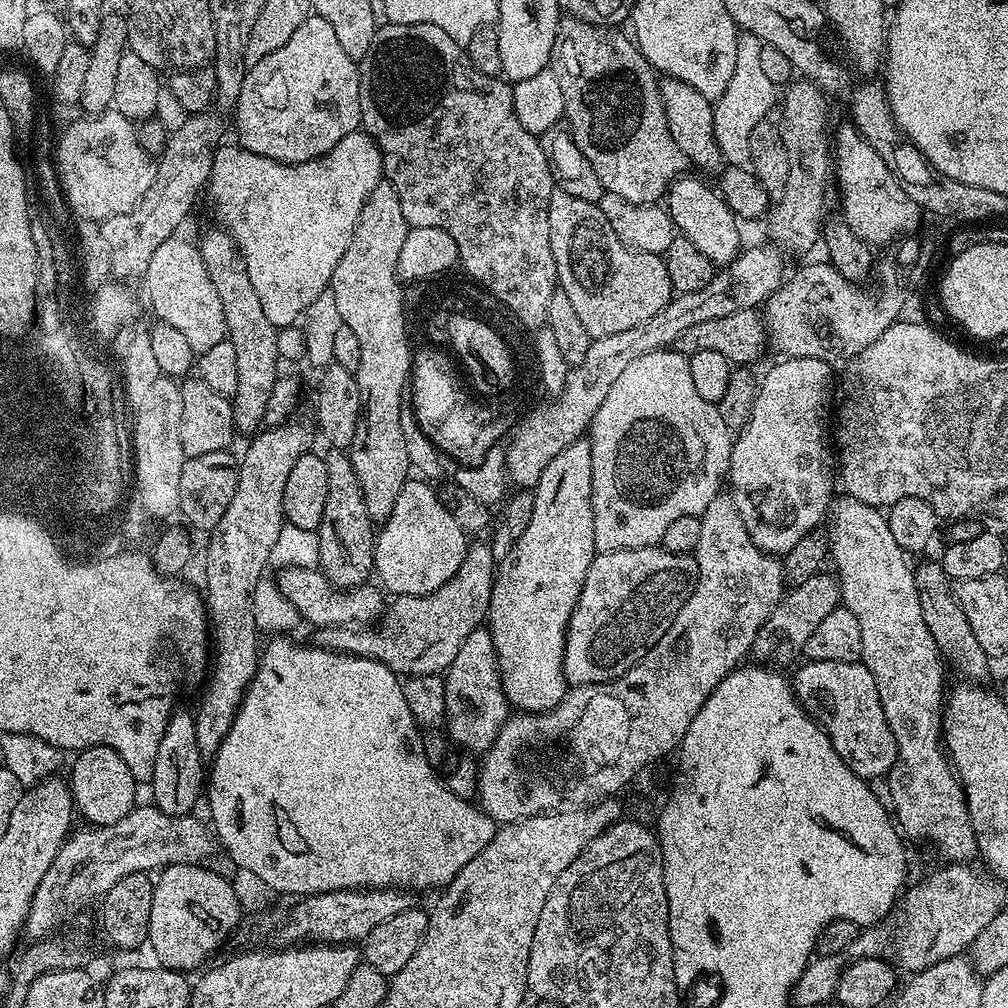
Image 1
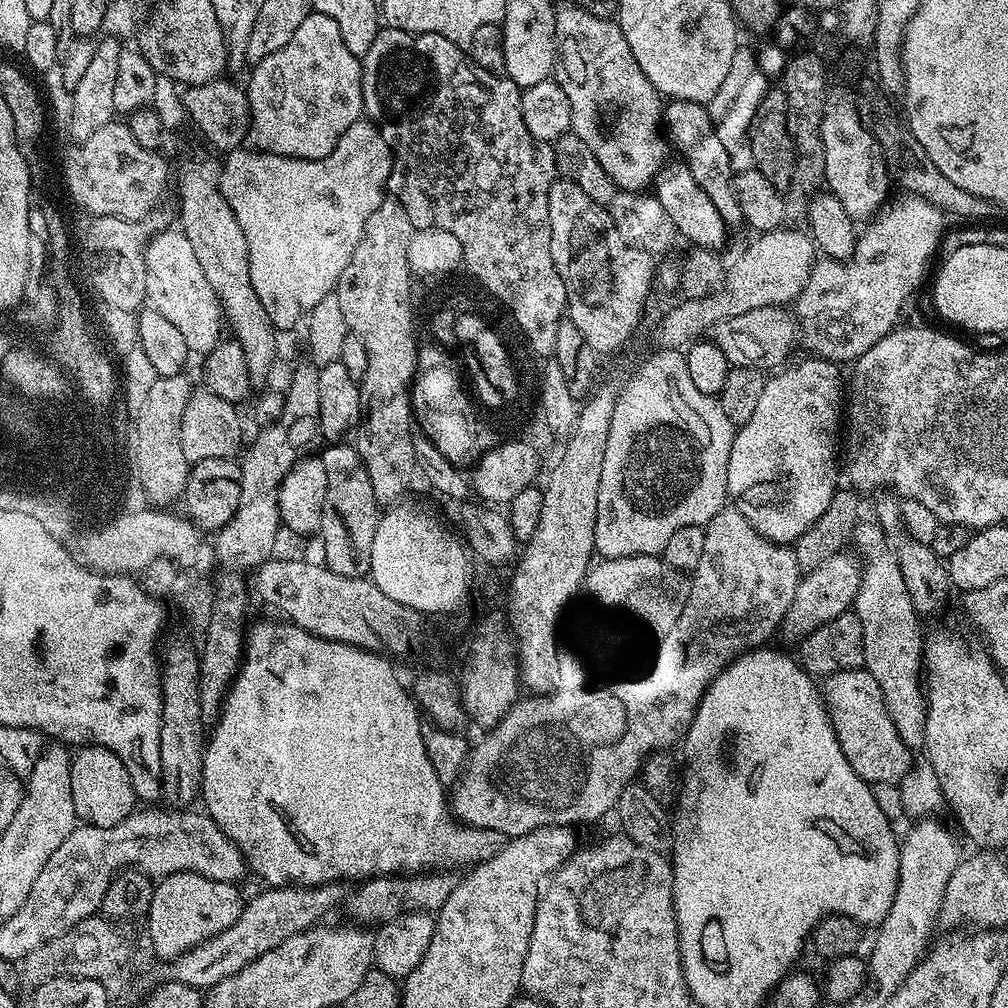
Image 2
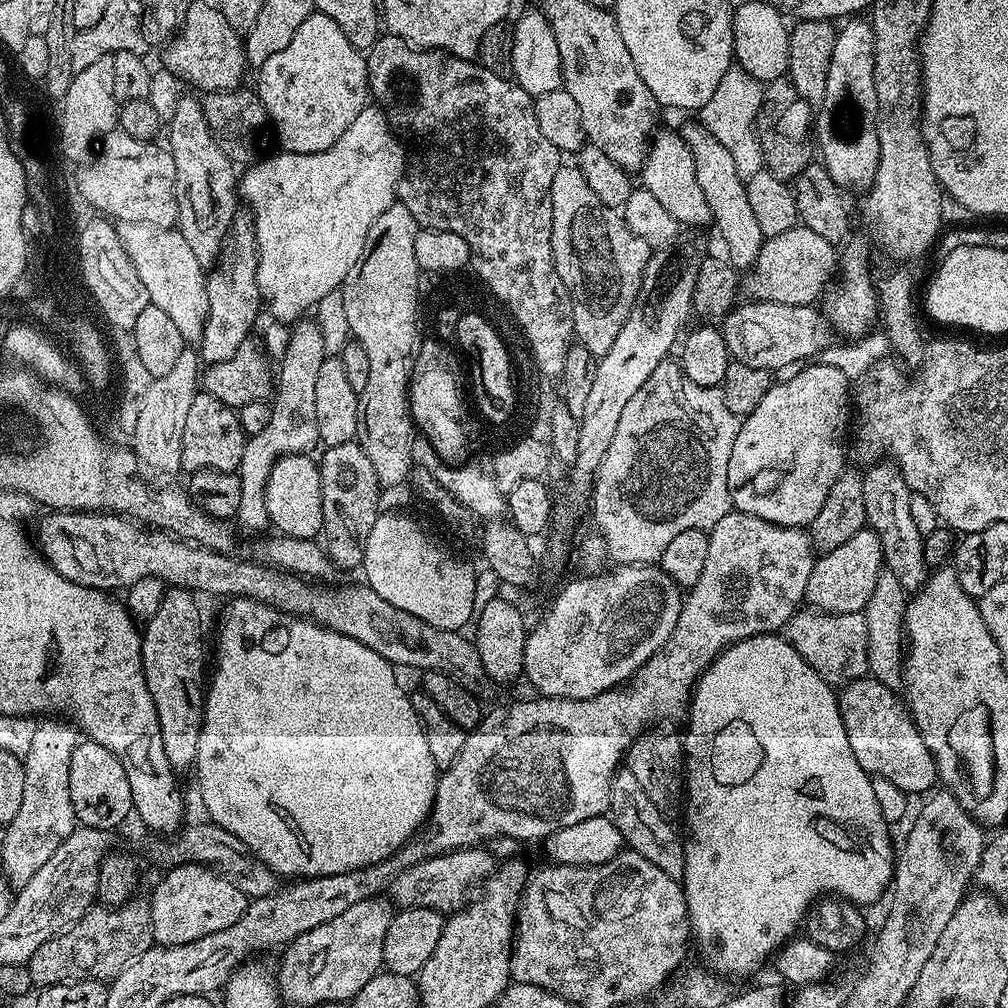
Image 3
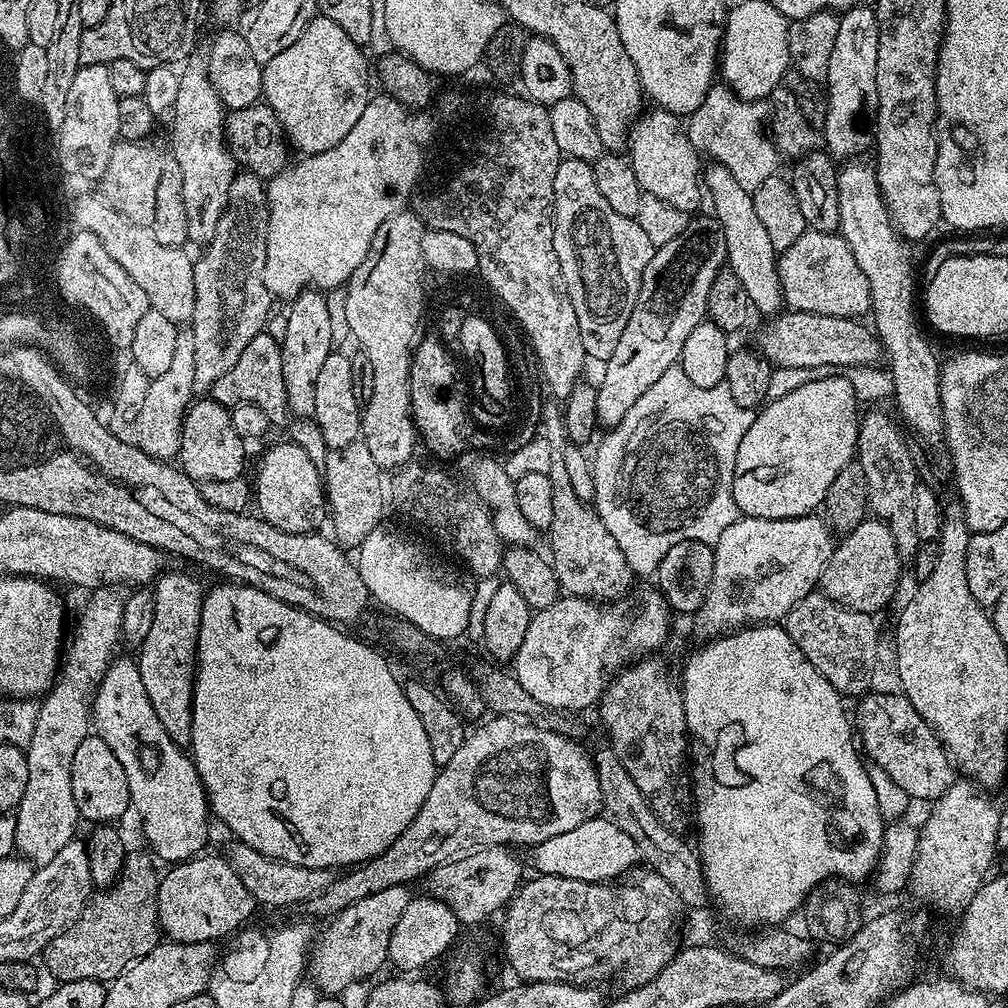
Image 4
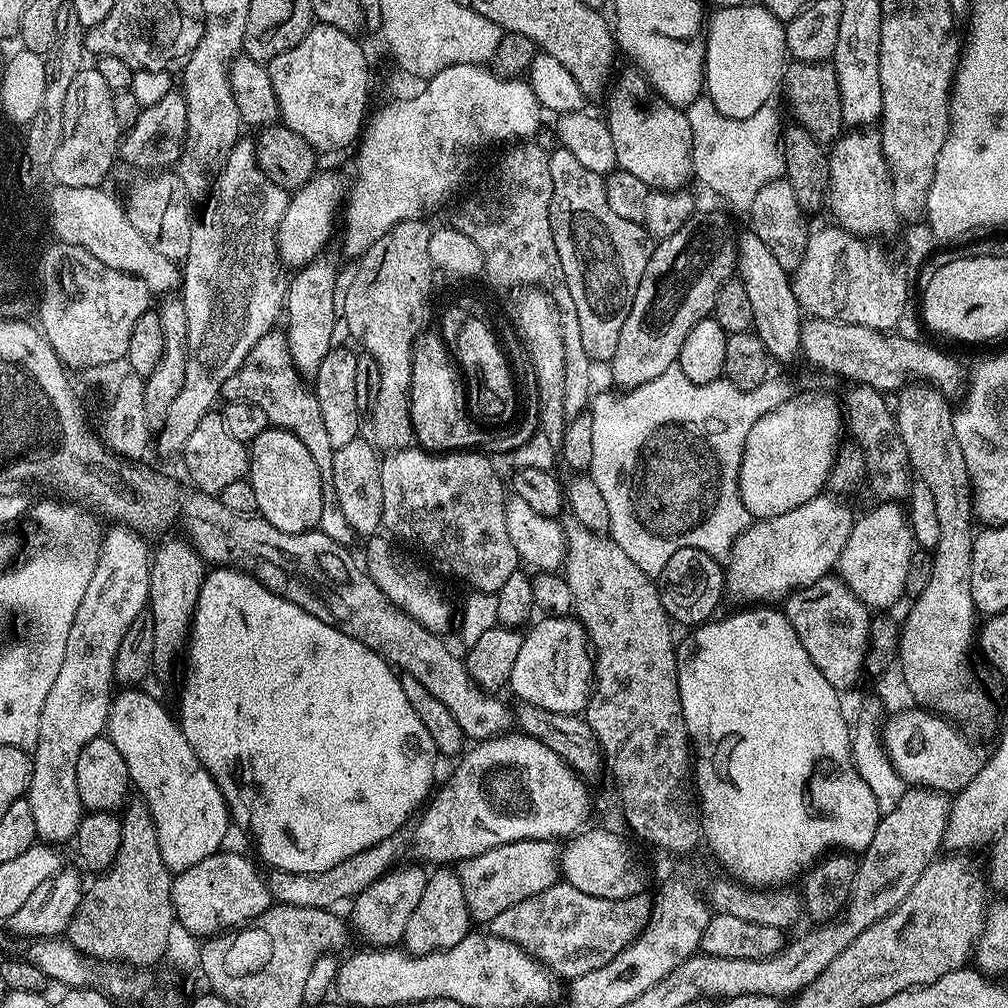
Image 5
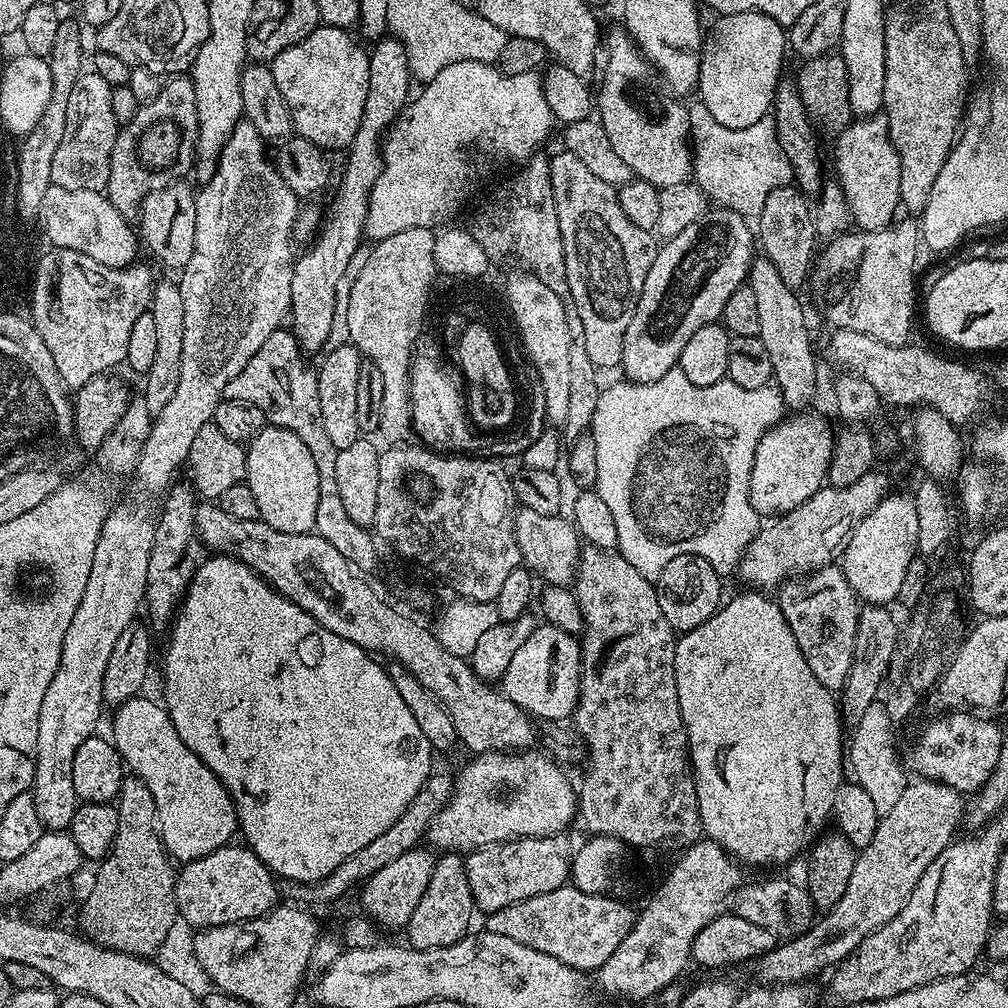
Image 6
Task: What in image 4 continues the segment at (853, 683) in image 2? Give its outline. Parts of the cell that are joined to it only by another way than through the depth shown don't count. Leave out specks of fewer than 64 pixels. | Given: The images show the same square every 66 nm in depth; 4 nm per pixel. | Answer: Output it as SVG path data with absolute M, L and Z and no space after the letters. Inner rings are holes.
M869 691L859 697L854 712L854 728L858 733L858 744L863 755L875 767L886 770L890 779L897 786L902 786L906 794L913 800L928 800L935 802L958 779L957 769L952 763L952 757L944 748L942 741L934 734L934 730L910 706L910 702L899 691L875 692Z

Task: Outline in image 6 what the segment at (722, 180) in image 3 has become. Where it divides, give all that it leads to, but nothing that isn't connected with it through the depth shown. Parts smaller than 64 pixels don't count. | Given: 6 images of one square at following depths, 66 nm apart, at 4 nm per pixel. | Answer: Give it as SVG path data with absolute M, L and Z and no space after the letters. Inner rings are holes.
M766 258L753 259L746 287L754 290L754 299L758 305L758 330L762 346L766 346L766 354L770 354L772 374L775 387L779 388L785 405L792 410L800 410L803 404L816 392L816 356L812 353L812 340L808 337L808 320L804 317L804 308L800 305L797 293L786 282L782 282L782 274Z

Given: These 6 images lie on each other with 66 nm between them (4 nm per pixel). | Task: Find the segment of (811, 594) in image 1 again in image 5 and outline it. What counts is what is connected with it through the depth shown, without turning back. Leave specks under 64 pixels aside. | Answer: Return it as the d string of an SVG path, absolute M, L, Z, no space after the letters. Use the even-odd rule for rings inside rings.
M880 502L875 505L864 517L857 519L852 526L852 533L840 555L838 565L839 579L856 595L870 610L888 608L896 604L904 596L906 586L906 570L910 567L910 558L914 551L912 527L908 525L905 509L896 502Z

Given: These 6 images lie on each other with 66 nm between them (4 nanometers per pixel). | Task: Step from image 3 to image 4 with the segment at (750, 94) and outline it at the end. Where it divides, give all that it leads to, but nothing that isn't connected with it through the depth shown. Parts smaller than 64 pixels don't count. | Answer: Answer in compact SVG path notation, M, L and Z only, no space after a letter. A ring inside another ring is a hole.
M716 82L706 94L706 98L702 98L702 106L698 106L698 110L694 110L691 116L687 117L686 131L696 149L709 161L726 166L726 170L734 176L735 181L745 190L753 193L758 186L762 186L762 182L766 182L766 178L777 175L778 172L776 146L772 143L771 135L766 131L766 121L769 116L770 108L767 103L758 100L741 100L739 96L733 94L731 88Z

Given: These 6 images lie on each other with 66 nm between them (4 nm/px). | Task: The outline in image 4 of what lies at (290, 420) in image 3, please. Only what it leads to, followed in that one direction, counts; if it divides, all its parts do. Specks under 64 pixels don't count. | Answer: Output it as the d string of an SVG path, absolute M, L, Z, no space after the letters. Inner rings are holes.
M323 291L300 292L287 309L286 336L280 341L282 376L286 378L288 407L297 417L314 417L314 382L326 358L334 351L334 315Z

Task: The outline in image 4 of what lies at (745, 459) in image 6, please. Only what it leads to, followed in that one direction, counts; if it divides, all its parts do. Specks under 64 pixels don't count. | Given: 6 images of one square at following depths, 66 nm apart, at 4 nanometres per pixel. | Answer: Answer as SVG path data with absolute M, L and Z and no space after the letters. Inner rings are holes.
M674 366L630 406L626 418L597 446L596 464L594 460L590 468L596 487L594 509L606 522L606 530L614 534L622 558L637 577L651 577L670 546L678 546L678 542L697 540L715 545L722 530L738 519L732 489L735 458L753 417L753 409L734 402L727 383L709 388L694 386L683 370Z

